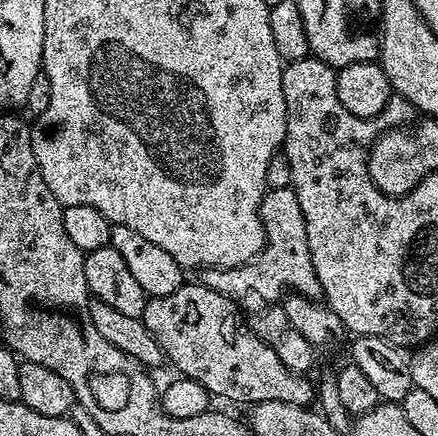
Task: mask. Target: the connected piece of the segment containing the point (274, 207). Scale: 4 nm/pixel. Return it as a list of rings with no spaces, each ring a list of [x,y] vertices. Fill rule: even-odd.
[[[267,189],[260,204],[260,220],[266,233],[266,244],[257,258],[242,266],[223,270],[218,266],[203,269],[200,274],[201,285],[228,296],[228,300],[246,312],[281,303],[289,290],[303,294],[306,298],[321,299],[320,280],[316,280],[316,268],[312,268],[312,252],[308,252],[308,228],[304,228],[304,212],[300,212],[300,200],[296,200],[294,189]]]

